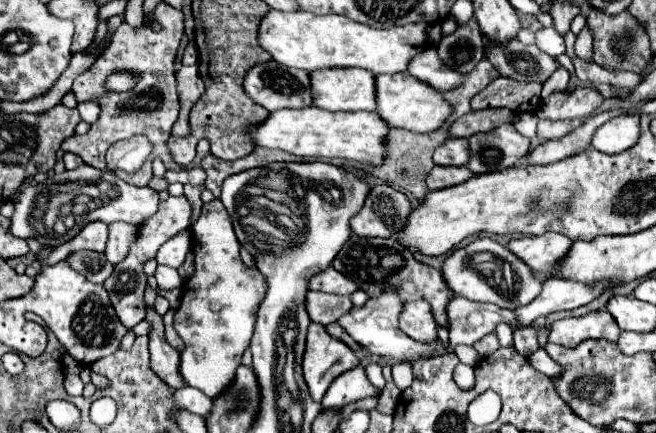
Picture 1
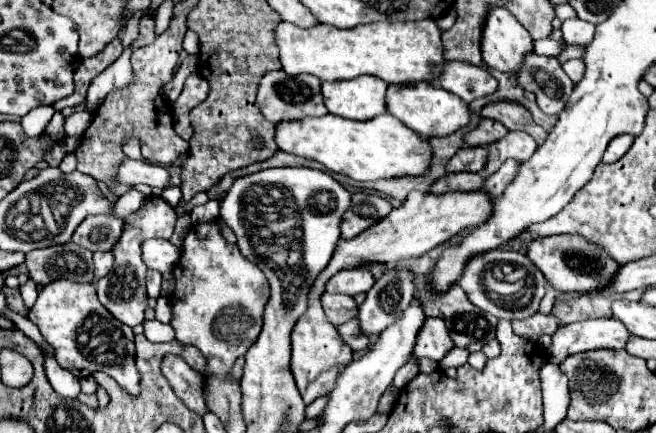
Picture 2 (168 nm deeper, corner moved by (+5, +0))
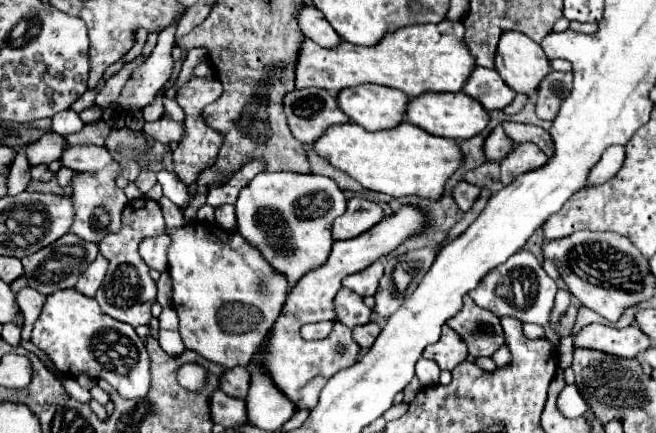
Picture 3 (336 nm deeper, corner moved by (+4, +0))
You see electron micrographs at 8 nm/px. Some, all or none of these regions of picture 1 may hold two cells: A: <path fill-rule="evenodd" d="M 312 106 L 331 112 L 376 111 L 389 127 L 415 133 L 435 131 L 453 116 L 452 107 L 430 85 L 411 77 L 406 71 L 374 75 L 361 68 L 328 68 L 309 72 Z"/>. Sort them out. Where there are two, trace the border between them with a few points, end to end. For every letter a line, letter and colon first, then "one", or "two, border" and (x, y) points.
A: two, border (376, 76), (373, 82), (376, 110)

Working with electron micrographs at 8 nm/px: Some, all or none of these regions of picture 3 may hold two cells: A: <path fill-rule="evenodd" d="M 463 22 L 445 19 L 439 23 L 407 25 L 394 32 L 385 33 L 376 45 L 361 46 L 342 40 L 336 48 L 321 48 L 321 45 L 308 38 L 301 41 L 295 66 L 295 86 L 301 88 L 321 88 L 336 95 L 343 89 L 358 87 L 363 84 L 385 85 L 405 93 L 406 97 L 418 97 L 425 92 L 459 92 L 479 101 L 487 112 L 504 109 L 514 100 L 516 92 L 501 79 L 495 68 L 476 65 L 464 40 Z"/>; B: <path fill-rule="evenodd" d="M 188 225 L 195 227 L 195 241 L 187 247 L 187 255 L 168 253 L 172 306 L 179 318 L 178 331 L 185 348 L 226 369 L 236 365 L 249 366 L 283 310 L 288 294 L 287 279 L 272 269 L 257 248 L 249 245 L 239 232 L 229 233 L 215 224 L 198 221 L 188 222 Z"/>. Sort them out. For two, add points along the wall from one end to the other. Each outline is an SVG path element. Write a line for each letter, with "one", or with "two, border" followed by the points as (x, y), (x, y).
A: two, border (476, 65), (462, 84), (462, 90)
B: one

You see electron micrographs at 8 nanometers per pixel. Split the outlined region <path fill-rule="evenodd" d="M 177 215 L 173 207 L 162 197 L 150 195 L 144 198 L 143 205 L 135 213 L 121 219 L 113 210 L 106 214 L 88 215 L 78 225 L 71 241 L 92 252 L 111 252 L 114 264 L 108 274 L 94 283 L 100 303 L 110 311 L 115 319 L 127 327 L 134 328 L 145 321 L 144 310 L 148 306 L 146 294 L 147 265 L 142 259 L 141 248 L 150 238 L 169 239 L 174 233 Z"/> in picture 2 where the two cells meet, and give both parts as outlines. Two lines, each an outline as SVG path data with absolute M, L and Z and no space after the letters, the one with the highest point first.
M150 195L144 198L143 205L135 213L123 220L123 230L118 242L111 249L114 264L108 274L94 283L100 303L110 311L115 319L127 327L134 328L145 321L144 310L148 306L146 294L147 265L142 259L141 248L144 241L150 238L169 239L174 233L177 215L173 207L162 197Z
M113 210L106 214L88 215L78 225L71 241L92 252L111 252L123 230L123 219Z

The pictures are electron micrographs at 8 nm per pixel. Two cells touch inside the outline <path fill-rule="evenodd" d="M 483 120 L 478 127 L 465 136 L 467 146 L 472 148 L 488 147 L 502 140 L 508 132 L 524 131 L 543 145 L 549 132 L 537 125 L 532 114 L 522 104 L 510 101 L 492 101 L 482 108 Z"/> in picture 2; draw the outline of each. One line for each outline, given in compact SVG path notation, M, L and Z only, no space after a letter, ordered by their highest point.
M492 101L491 104L482 108L482 117L498 121L504 125L508 132L524 131L536 140L536 144L543 145L548 138L549 132L537 125L532 114L522 104L510 101Z
M483 118L477 128L466 134L465 142L472 148L487 148L489 145L495 144L496 141L502 140L507 133L508 129L505 129L504 125L498 121Z

